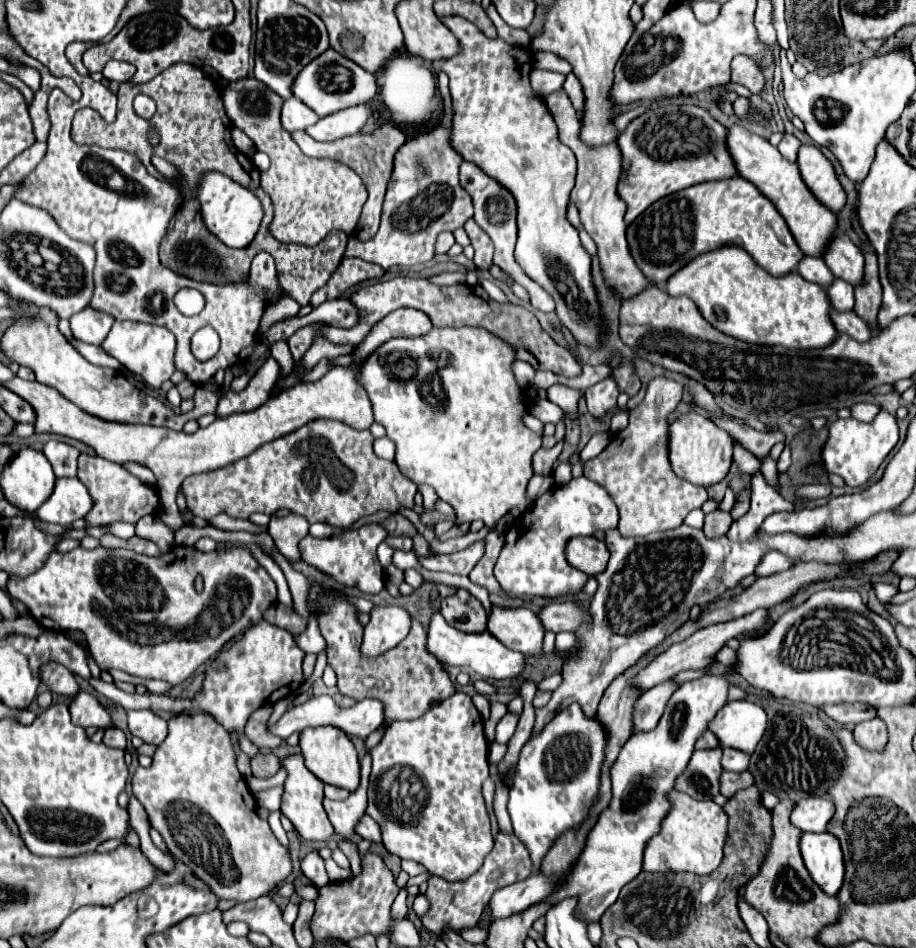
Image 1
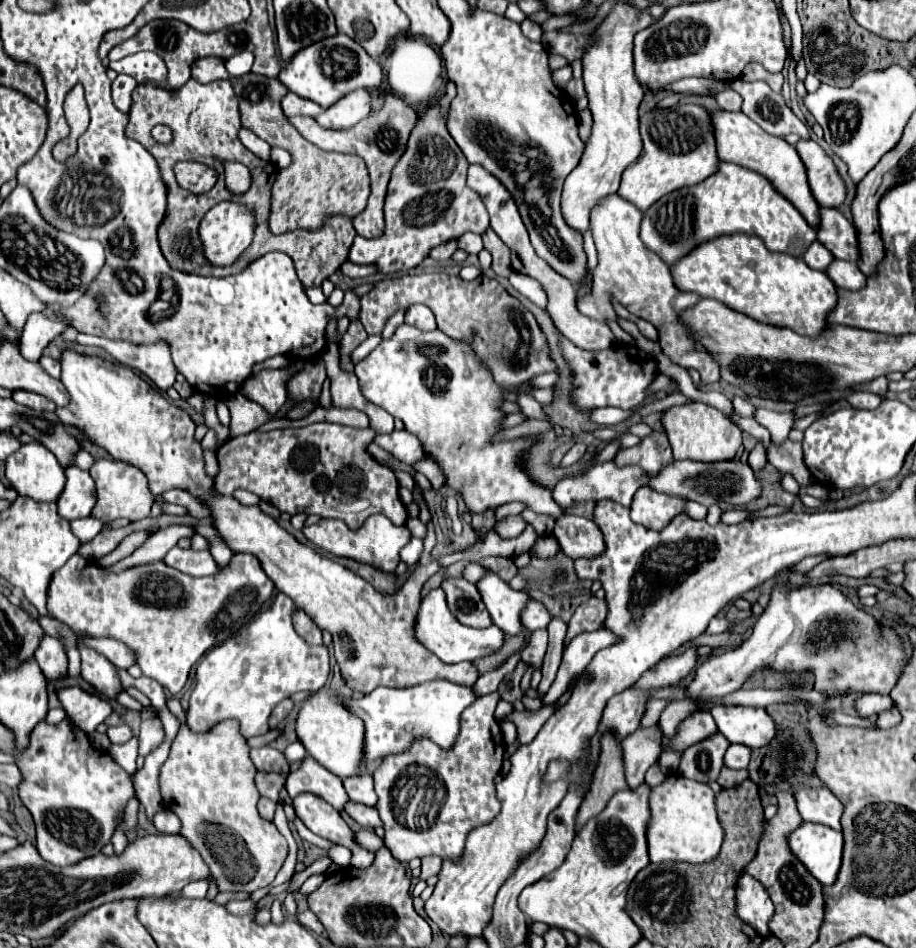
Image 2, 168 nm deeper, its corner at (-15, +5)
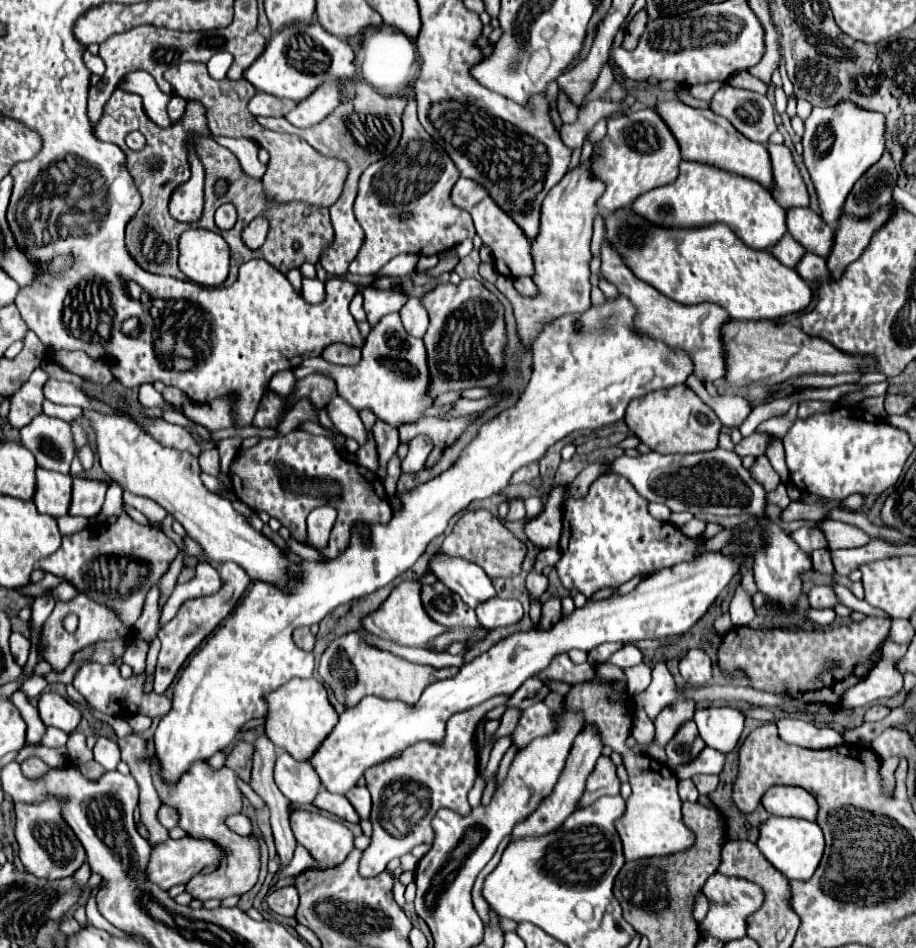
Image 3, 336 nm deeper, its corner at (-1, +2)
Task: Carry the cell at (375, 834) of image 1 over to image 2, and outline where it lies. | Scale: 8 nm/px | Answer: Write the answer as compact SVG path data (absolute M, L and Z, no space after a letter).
M347 801L345 803L345 811L363 827L381 827L381 819L379 819L379 813L375 807L367 807L363 803L355 803L355 801Z

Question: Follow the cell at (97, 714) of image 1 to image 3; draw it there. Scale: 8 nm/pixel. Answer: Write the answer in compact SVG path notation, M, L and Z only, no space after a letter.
M43 692L39 696L37 708L39 708L41 720L47 726L57 726L57 728L61 728L65 732L73 732L79 726L81 718L83 718L81 710L75 708L71 702L67 702L57 692Z

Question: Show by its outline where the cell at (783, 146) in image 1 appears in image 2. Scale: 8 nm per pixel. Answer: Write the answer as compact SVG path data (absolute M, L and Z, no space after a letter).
M735 79L731 89L743 97L741 111L749 115L763 131L775 137L785 137L789 133L797 133L803 139L809 137L809 129L787 107L781 93L775 93L763 81Z

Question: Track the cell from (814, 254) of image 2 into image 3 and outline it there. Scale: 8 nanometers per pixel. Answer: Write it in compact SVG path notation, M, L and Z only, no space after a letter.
M785 234L785 236L781 238L781 242L773 246L771 254L773 254L781 264L785 264L785 266L789 266L789 268L795 268L797 262L805 256L805 250L803 250L801 244L797 244L797 242L793 240L793 236Z

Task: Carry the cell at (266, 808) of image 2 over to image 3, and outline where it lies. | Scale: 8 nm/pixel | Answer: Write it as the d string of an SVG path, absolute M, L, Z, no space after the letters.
M233 814L227 818L227 826L237 834L251 834L251 820L245 814Z

